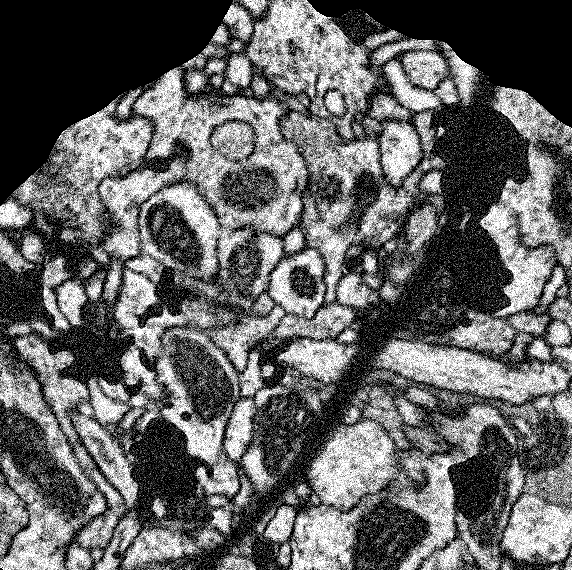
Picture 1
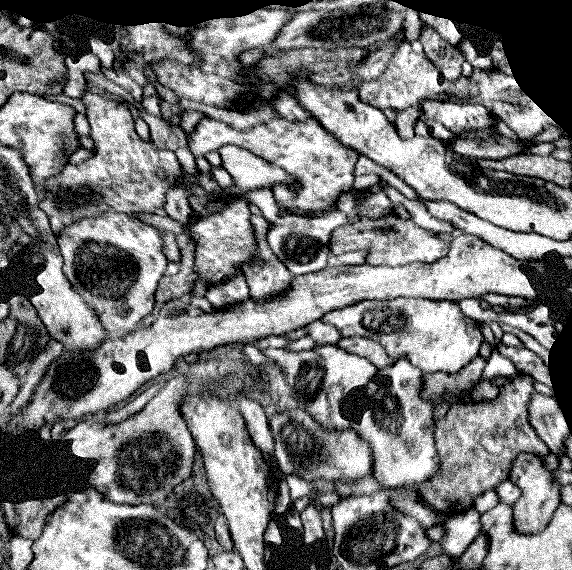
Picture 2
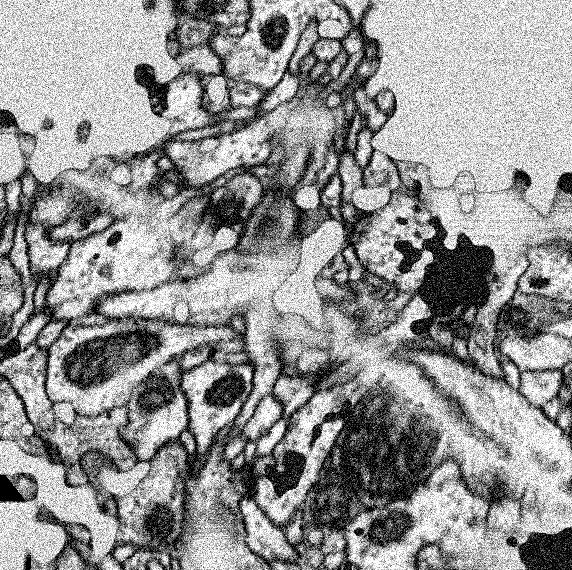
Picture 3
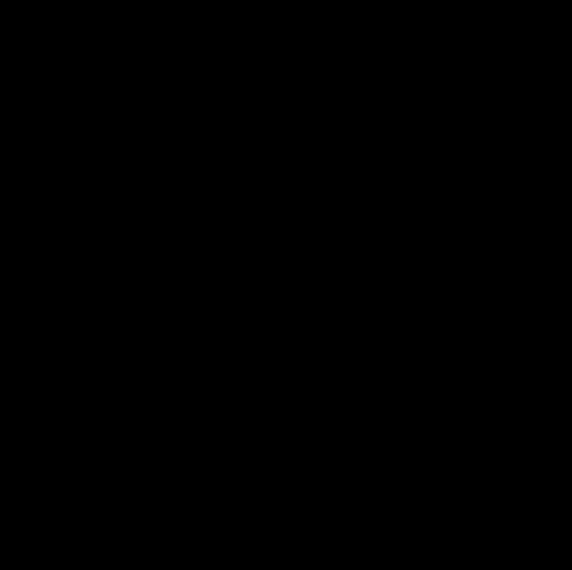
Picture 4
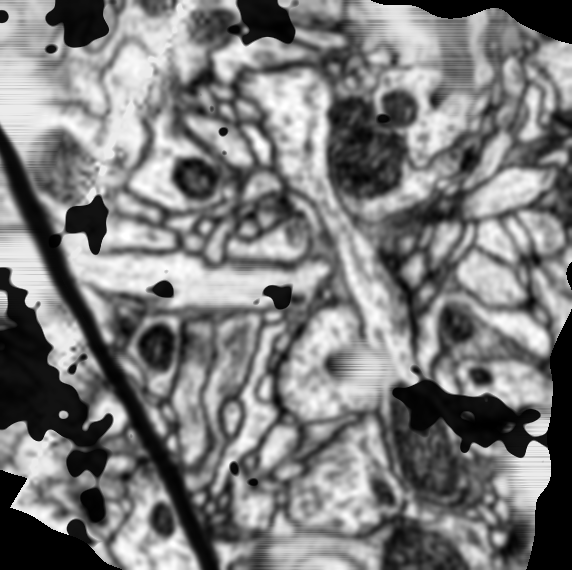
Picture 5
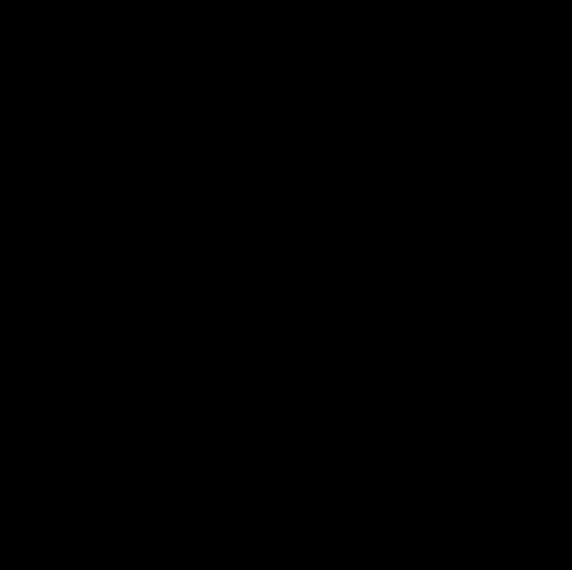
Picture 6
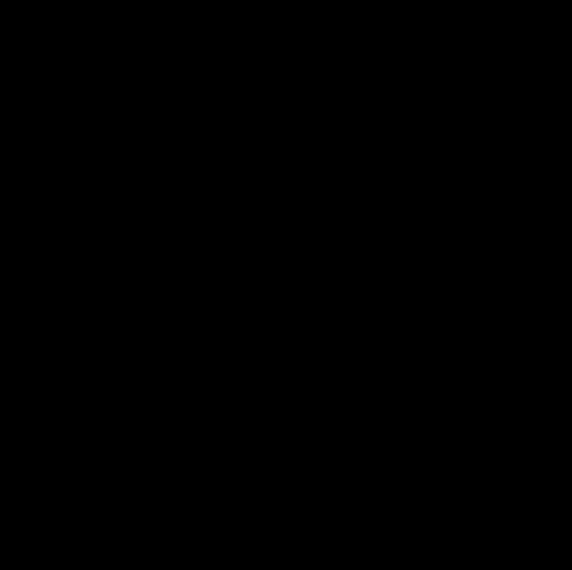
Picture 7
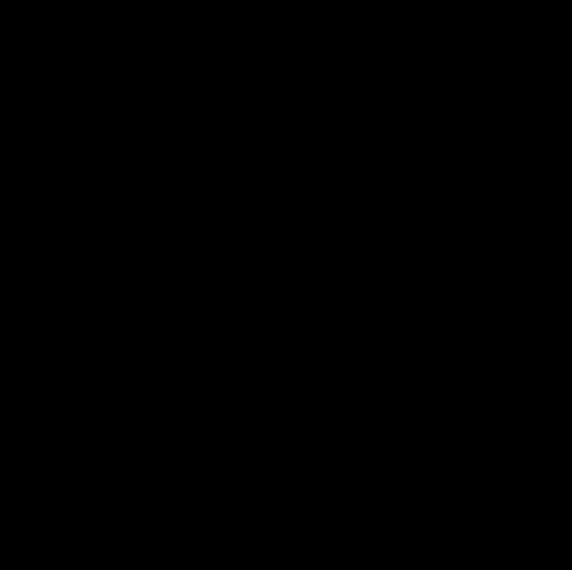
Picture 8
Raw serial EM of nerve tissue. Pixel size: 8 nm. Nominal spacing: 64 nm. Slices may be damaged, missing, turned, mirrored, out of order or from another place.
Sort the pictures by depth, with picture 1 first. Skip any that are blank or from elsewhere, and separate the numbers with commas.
1, 3, 5, 2

